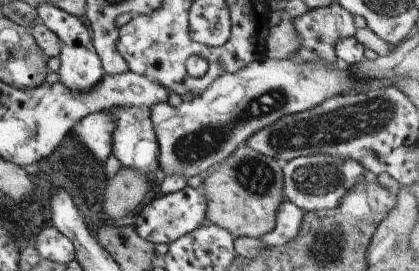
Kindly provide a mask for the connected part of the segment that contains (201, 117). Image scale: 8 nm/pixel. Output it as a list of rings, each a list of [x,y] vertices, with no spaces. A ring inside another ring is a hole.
[[[261,58],[252,62],[238,73],[223,73],[216,78],[200,95],[192,101],[184,98],[181,106],[174,108],[167,101],[155,103],[150,109],[152,125],[160,148],[159,168],[167,177],[179,175],[187,180],[201,172],[207,172],[213,164],[222,163],[246,138],[260,128],[273,124],[280,118],[294,115],[325,102],[331,97],[353,92],[365,92],[371,89],[387,88],[381,82],[360,81],[352,71],[349,63],[337,60],[335,63],[325,61],[296,61],[295,59]]]

